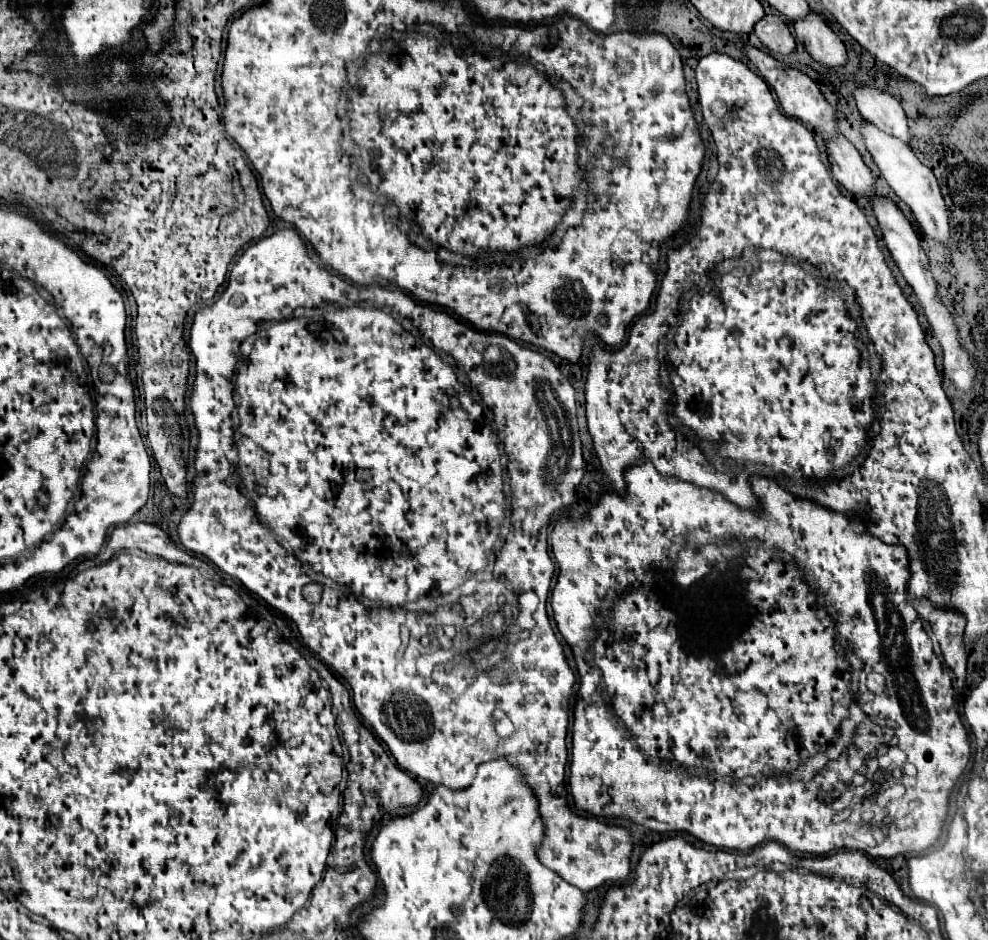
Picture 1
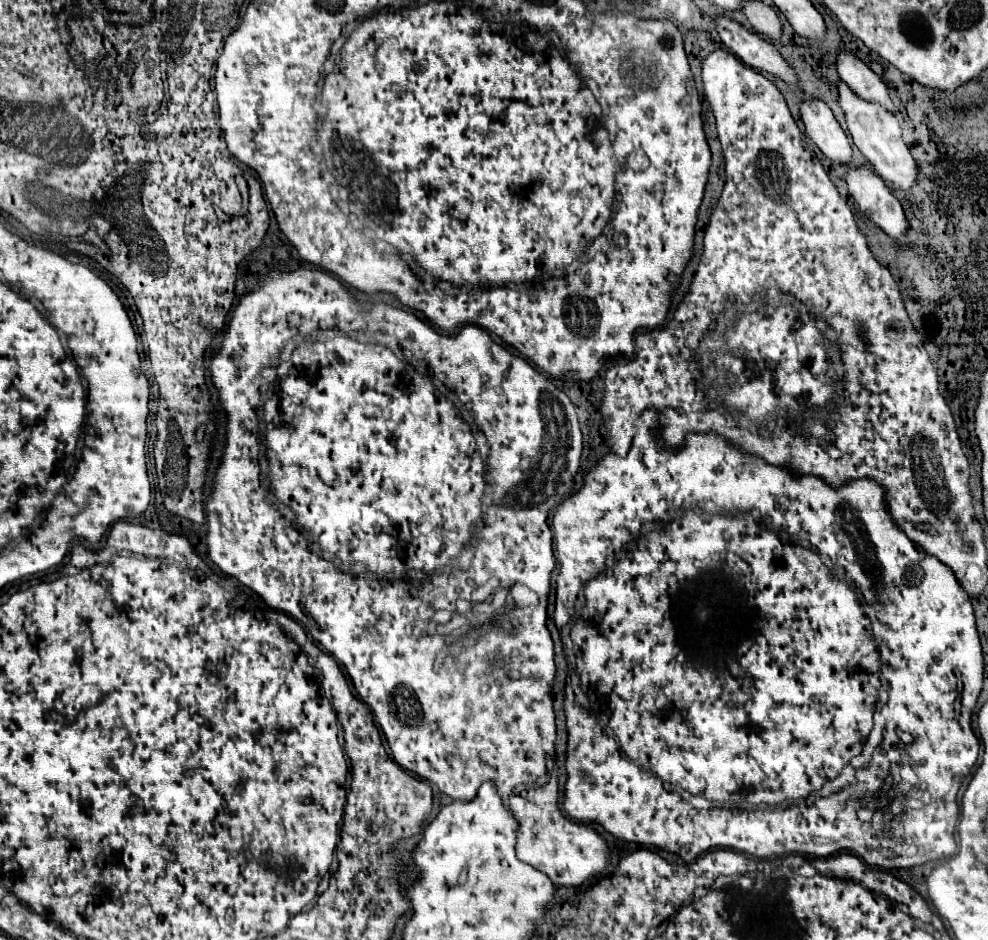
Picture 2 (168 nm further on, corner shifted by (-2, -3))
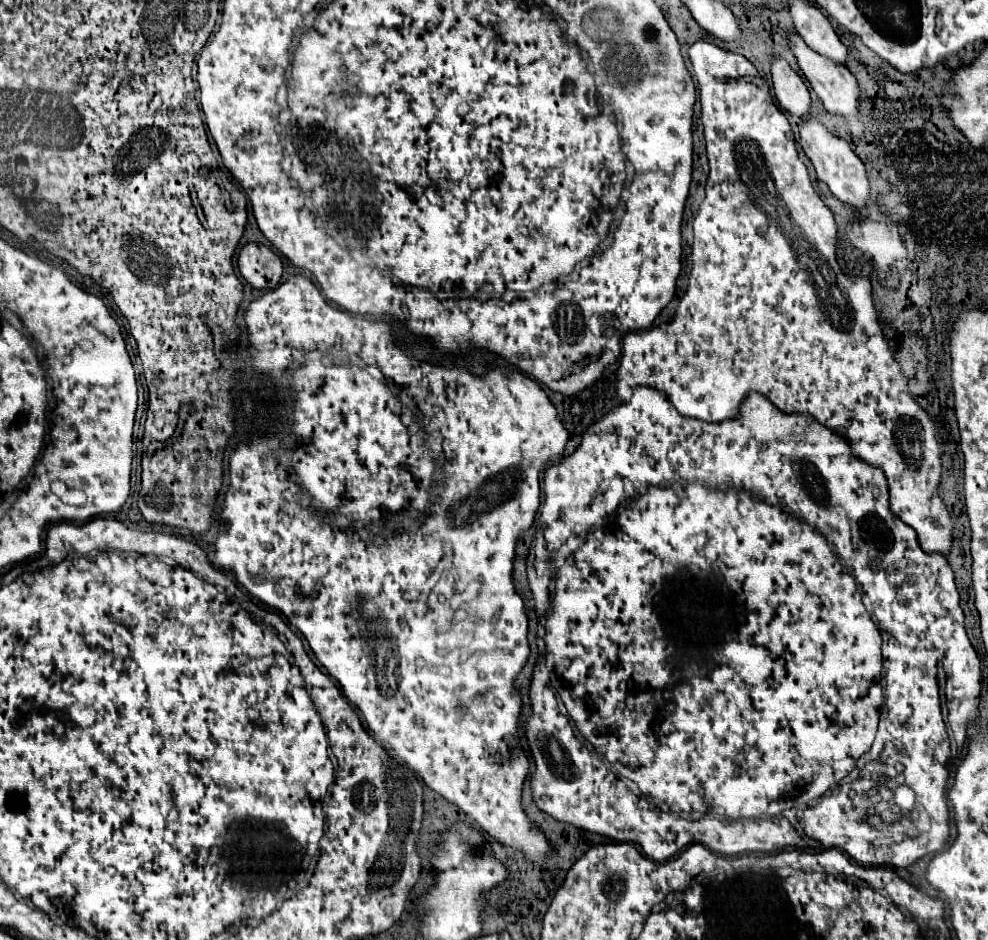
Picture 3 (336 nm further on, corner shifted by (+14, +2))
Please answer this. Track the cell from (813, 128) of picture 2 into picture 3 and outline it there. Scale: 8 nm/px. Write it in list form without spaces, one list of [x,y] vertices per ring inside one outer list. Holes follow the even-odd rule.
[[[772,57],[772,87],[782,109],[796,117],[810,115],[810,93],[796,71],[782,57]]]

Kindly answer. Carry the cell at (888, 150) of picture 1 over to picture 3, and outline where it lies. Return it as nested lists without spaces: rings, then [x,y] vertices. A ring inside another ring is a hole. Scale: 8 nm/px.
[[[788,33],[786,35],[788,39],[788,47],[790,51],[794,53],[796,61],[798,61],[798,67],[800,67],[800,73],[810,81],[814,93],[820,97],[820,101],[824,103],[826,111],[830,111],[832,115],[840,115],[846,119],[846,123],[850,125],[850,133],[854,137],[862,137],[862,119],[860,119],[860,113],[858,113],[858,99],[860,99],[860,87],[858,87],[858,81],[854,79],[854,75],[838,61],[832,61],[824,55],[818,55],[816,51],[812,51],[804,39],[798,35],[798,33]]]

